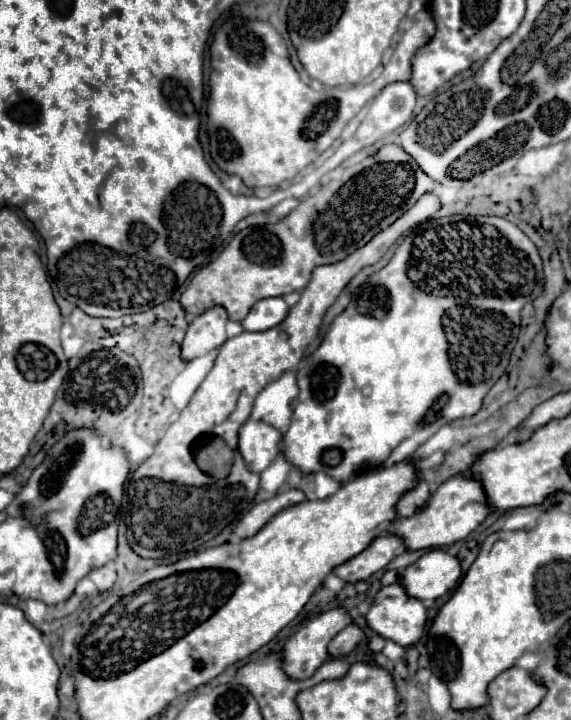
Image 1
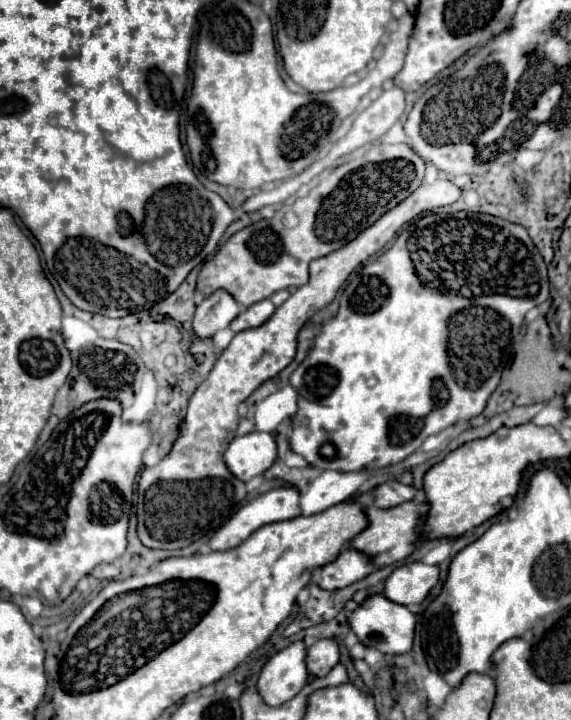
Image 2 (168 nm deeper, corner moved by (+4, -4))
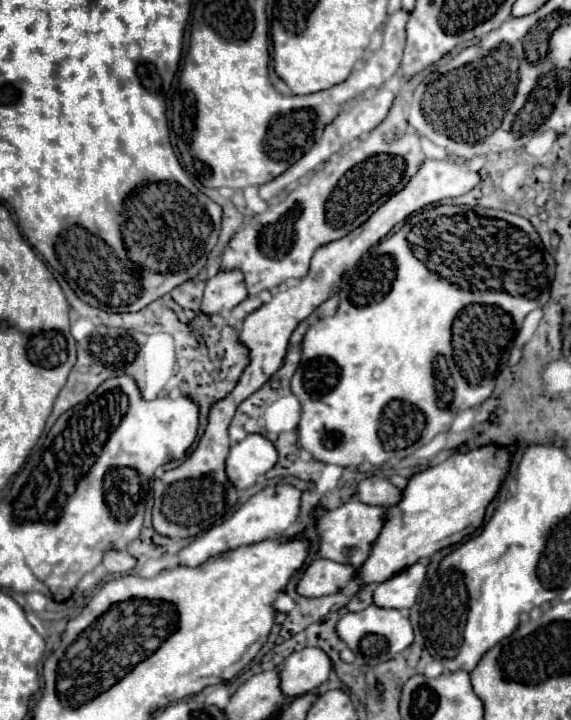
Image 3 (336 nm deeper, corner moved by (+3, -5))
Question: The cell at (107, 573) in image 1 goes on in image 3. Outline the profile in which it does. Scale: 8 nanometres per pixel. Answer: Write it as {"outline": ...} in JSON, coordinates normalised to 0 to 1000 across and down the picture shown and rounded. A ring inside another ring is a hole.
{"outline":[[[189,765],[182,771],[179,785],[196,799],[217,799],[217,796],[224,796],[238,785],[238,776],[231,771],[224,771],[221,765]]]}

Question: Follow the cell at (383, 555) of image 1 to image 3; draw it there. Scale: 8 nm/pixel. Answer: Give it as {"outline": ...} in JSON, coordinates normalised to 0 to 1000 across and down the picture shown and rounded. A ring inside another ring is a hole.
{"outline":[[[553,776],[532,793],[522,824],[532,829],[564,829],[595,821],[609,807],[623,801],[623,790],[616,785],[599,785],[578,776]]]}

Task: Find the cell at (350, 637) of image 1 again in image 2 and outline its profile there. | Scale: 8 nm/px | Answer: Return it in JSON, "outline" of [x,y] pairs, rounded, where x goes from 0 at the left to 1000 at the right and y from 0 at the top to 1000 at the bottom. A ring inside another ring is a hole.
{"outline":[[[583,886],[552,889],[538,900],[534,925],[552,942],[566,942],[594,919],[594,897]]]}

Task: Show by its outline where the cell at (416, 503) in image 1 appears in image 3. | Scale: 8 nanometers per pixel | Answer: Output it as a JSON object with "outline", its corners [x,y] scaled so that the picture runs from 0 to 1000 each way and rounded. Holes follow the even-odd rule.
{"outline":[[[655,660],[655,663],[644,663],[644,665],[630,668],[623,690],[634,699],[644,699],[644,701],[690,704],[704,693],[704,679],[697,679],[694,674],[687,674],[680,665]]]}

